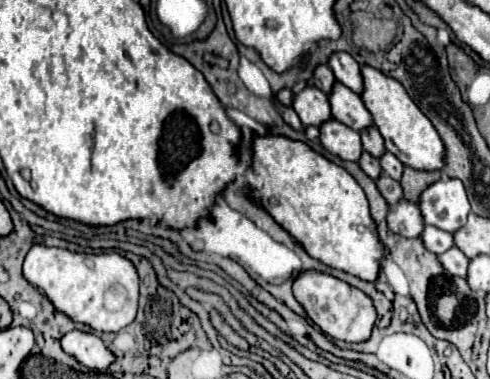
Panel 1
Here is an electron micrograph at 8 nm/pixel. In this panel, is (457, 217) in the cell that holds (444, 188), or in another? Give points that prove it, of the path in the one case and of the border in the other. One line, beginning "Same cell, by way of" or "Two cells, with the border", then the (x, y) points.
Same cell, by way of (448, 203)

